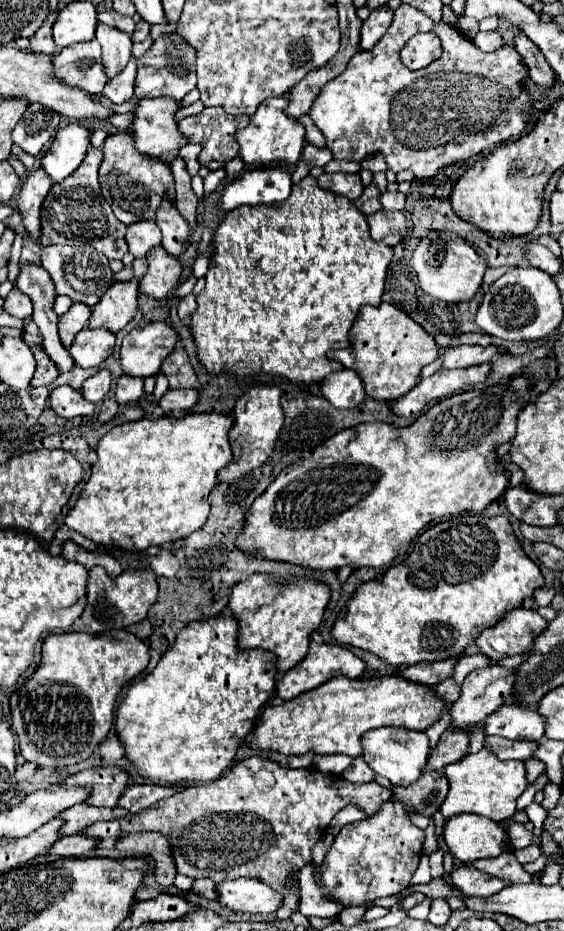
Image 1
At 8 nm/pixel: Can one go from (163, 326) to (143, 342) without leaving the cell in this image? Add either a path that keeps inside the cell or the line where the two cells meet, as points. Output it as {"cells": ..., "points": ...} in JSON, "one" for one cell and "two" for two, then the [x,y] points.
{"cells":"one","points":[[153,333]]}

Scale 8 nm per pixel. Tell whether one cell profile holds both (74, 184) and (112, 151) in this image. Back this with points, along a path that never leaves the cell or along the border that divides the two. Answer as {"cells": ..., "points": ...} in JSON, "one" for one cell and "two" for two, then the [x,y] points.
{"cells":"two","points":[[100,148],[102,149],[103,160],[98,172],[98,180],[102,198],[105,198],[106,202],[112,207],[115,217],[127,226]]}

